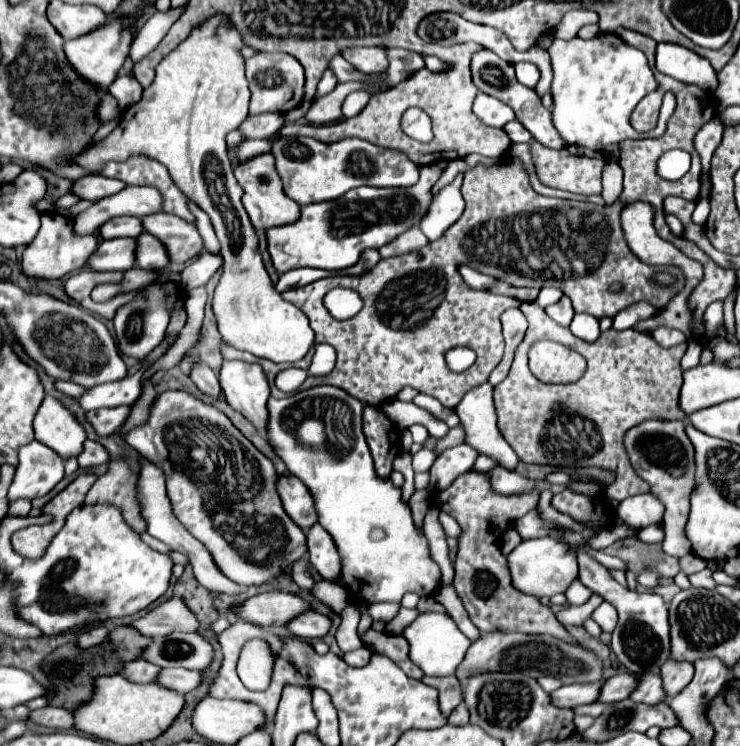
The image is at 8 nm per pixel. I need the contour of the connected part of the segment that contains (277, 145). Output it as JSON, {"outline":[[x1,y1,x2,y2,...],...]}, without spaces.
{"outline":[[278,135,272,141,276,171,282,179,284,193,298,205,330,201,352,187,412,187,418,183,420,167,412,163,400,151,388,151,376,147,364,139,342,139,336,143,322,143,312,137,284,137]]}

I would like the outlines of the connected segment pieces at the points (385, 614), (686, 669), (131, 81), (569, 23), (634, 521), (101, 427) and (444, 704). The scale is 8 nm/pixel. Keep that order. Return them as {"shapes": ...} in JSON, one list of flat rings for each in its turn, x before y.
{"shapes":[[[374,603,368,607,368,615,372,617,372,621,392,621,398,615,398,607,400,603]],[[668,659,668,663,660,667,660,675,662,675,662,687,666,695,674,697,690,683,694,675,694,665,692,663,672,663]],[[128,75,128,77,116,77,112,81,112,85,108,87,108,93,118,99,120,109,126,109,126,107,132,107,140,101,144,87,136,81,136,77]],[[568,11,568,15,564,15,564,19,554,29,554,37,572,39,572,37,576,37,578,29,588,25,588,23,598,23,598,13,592,13,592,11,580,11,580,13,578,11]],[[652,493,628,497,618,507,618,517,626,525,637,529,662,521,662,515,664,515,664,505,658,503,658,499]],[[112,407,112,409,96,409,86,413,86,421,92,425,98,437,106,437,116,431,128,417,130,407]],[[422,677,422,683,430,685,438,691,440,711,444,717,448,717,450,711,462,701,460,681,456,677]]]}

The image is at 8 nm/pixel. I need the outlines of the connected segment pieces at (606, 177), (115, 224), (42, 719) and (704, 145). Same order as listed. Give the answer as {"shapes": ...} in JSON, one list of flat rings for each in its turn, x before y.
{"shapes":[[[608,161,606,171,604,171,604,175,602,175,602,187,604,187,602,197,604,197,606,205,612,205,612,203,620,197,620,193,622,193,623,189,622,183,622,167,620,167,616,161]],[[116,217,110,219,108,223,104,223,100,227,100,235,102,239,116,239,116,237,136,237,140,235,144,229,140,227,140,219,138,217]],[[42,707,36,711,30,711,28,717,36,725,44,725,50,729,72,729,72,713,68,709,60,707]],[[712,117,696,135,694,139,694,149,700,155,702,172,708,174,711,167,712,155,716,151,716,147,722,141,722,131,724,131,724,123,720,121,720,117]]]}

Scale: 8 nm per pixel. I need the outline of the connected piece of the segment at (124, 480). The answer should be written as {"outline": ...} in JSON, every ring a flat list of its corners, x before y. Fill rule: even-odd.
{"outline":[[110,461,108,473,100,477,86,495,86,505,110,503,122,511,124,521,136,531,142,533,144,521,140,519,140,505,134,495,136,487,136,471,128,467,124,461]]}

